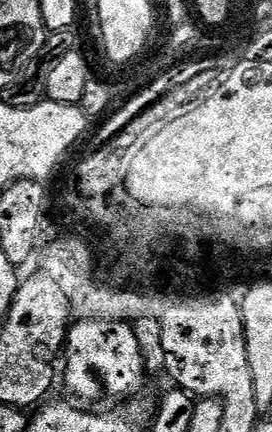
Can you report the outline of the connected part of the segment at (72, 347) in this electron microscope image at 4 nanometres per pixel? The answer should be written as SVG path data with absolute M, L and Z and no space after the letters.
M95 317L76 321L67 331L65 358L67 367L62 367L61 378L80 398L83 404L99 402L102 398L123 398L135 394L143 382L143 350L130 321L112 320L110 317Z

